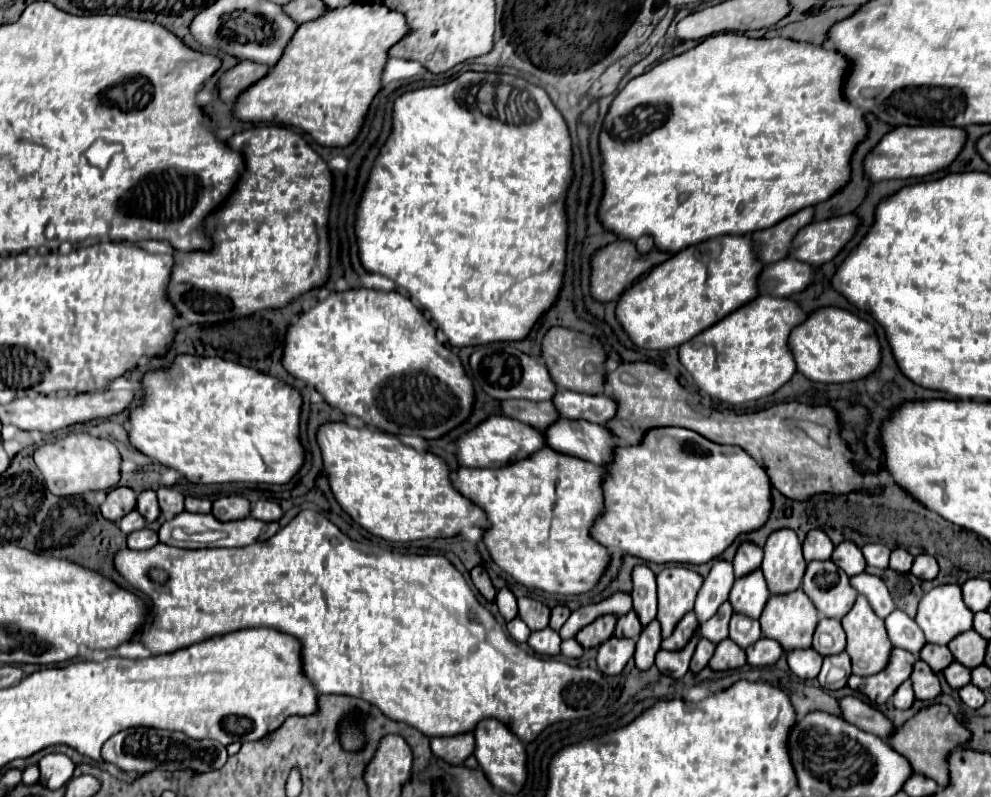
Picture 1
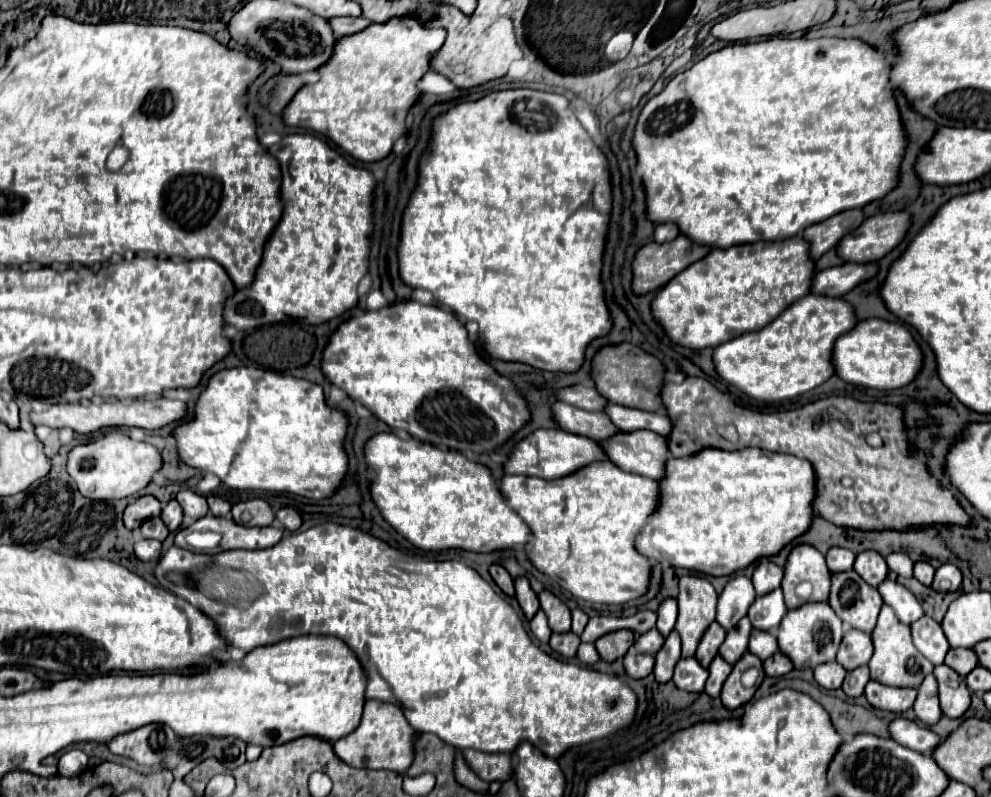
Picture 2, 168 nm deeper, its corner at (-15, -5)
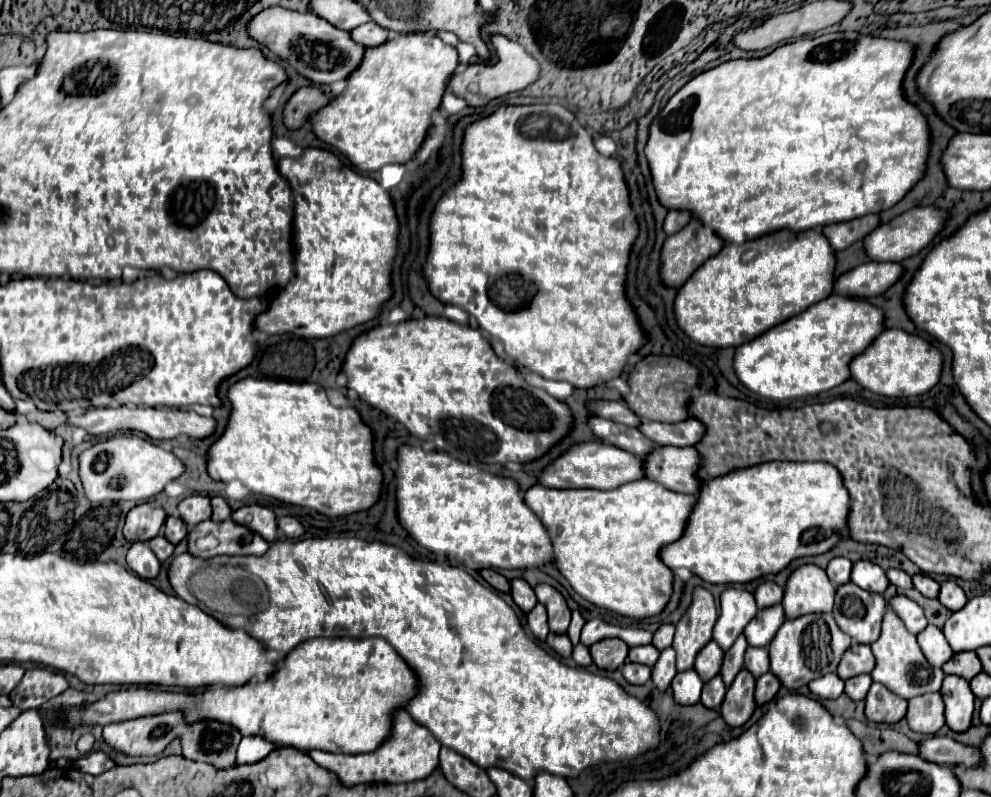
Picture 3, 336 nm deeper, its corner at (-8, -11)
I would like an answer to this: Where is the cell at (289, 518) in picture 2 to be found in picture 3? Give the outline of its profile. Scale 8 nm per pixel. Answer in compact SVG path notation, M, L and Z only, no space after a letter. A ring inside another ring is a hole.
M282 517L282 519L278 519L278 527L290 539L298 539L298 537L304 535L304 527L300 525L300 521L296 517Z

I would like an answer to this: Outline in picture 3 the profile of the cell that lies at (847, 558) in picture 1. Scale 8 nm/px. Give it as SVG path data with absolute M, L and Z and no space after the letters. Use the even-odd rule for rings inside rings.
M870 561L854 563L852 583L862 587L864 591L872 591L872 593L884 593L890 585L886 571L882 567L878 567L876 563L870 563Z

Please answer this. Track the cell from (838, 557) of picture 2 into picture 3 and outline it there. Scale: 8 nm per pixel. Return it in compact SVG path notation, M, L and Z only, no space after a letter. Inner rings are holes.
M836 557L828 563L828 577L830 581L838 587L838 585L844 585L850 581L850 571L852 571L852 561L846 559L846 557Z

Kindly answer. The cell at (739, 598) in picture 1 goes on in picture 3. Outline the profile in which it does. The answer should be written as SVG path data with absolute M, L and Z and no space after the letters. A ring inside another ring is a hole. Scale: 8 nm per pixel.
M774 605L774 607L758 611L758 615L744 629L748 645L752 645L752 647L768 647L782 623L784 623L782 605Z

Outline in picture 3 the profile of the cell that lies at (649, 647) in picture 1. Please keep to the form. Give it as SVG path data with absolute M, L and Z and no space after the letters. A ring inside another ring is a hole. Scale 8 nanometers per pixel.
M672 647L664 649L660 653L660 659L652 667L652 683L658 691L666 691L676 675L676 653Z

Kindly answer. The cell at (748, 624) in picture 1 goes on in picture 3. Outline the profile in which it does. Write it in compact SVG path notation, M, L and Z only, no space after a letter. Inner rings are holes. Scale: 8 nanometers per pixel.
M748 647L746 651L746 659L744 659L744 667L754 675L760 677L770 669L770 659L768 659L768 651L764 647Z

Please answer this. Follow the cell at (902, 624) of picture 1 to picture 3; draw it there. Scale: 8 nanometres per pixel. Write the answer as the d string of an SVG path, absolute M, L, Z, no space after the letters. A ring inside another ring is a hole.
M928 625L924 631L918 633L918 645L934 667L942 667L954 655L942 629L938 629L936 625Z

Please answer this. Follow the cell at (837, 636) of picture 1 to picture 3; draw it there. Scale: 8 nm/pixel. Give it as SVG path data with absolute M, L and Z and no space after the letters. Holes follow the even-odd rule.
M852 645L840 665L838 665L838 677L840 679L850 679L850 677L856 677L856 675L862 675L862 673L870 673L874 669L876 661L874 661L874 655L870 651L870 645Z

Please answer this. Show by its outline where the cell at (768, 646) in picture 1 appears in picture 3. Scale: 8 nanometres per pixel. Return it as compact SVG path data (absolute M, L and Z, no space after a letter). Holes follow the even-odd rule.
M772 673L762 675L756 681L756 705L770 703L774 699L774 695L778 693L778 689L780 689L780 681Z

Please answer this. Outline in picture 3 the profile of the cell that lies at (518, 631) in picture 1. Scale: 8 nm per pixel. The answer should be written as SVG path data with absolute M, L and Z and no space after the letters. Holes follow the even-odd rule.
M536 605L536 607L528 613L528 627L530 627L530 631L532 631L540 641L546 639L546 635L548 635L548 621L546 621L546 609L544 609L544 605Z

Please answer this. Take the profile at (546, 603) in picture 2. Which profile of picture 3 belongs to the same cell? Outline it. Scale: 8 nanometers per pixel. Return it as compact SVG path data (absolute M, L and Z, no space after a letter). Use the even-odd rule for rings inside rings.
M540 583L534 587L538 601L548 609L548 623L550 623L550 631L552 633L566 633L568 625L570 625L570 609L566 599L552 587L546 583Z

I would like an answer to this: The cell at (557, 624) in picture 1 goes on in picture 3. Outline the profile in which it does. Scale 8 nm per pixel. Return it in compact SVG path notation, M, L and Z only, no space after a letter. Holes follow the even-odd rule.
M574 611L572 613L572 623L570 623L570 627L568 627L568 637L570 637L570 641L576 645L578 641L580 641L580 631L582 631L582 625L584 625L584 617L580 615L580 611Z

